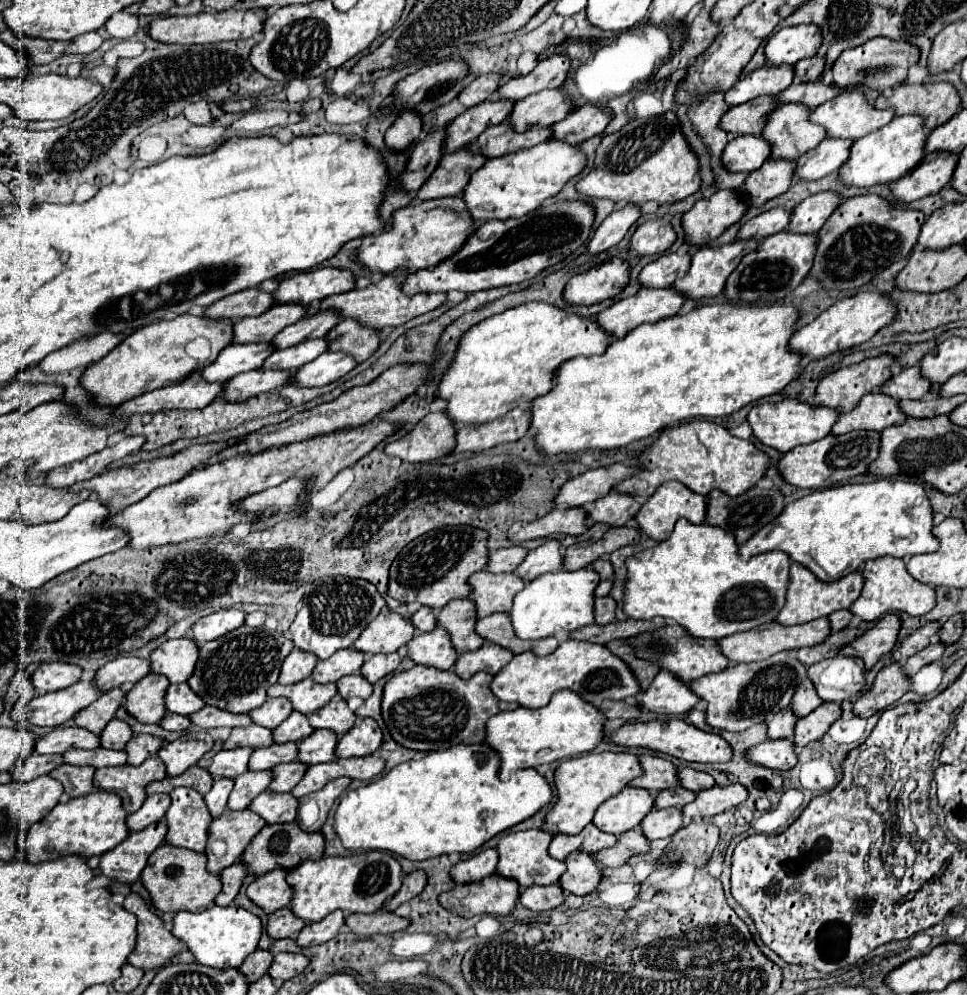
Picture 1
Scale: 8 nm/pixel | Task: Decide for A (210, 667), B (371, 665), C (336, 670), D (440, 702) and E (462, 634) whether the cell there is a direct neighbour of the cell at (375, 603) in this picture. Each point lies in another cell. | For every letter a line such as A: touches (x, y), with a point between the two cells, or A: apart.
A: touches (291, 639)
B: apart
C: touches (335, 652)
D: apart
E: apart

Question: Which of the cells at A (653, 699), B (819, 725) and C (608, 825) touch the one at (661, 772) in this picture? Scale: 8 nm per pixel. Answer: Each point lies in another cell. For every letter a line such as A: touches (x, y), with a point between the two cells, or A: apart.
A: apart
B: apart
C: touches (643, 789)

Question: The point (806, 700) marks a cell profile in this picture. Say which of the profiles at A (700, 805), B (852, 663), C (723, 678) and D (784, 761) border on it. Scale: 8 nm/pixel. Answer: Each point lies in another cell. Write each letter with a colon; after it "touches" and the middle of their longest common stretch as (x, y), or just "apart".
A: apart
B: touches (815, 689)
C: touches (795, 690)
D: apart

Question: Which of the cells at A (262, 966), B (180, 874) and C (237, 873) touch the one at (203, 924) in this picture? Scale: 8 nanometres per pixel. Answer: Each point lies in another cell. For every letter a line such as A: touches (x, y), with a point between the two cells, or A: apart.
A: touches (247, 956)
B: touches (194, 912)
C: touches (222, 905)

